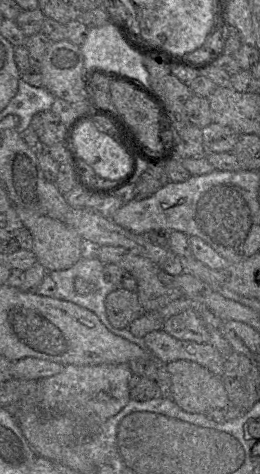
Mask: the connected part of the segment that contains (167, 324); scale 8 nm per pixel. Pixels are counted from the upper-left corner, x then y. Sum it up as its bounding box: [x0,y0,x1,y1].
[162,310,209,343]

